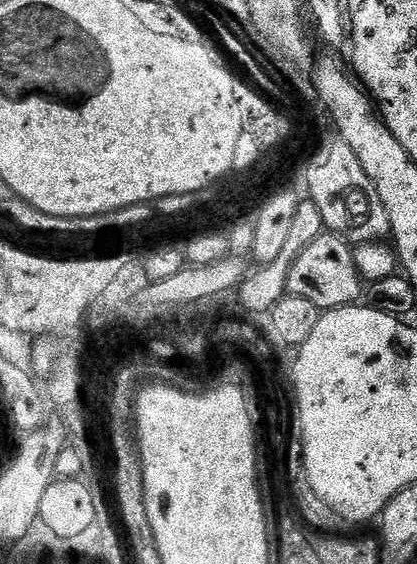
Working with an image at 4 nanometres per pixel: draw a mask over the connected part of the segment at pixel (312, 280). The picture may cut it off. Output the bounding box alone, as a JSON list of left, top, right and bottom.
[288,233,363,312]

